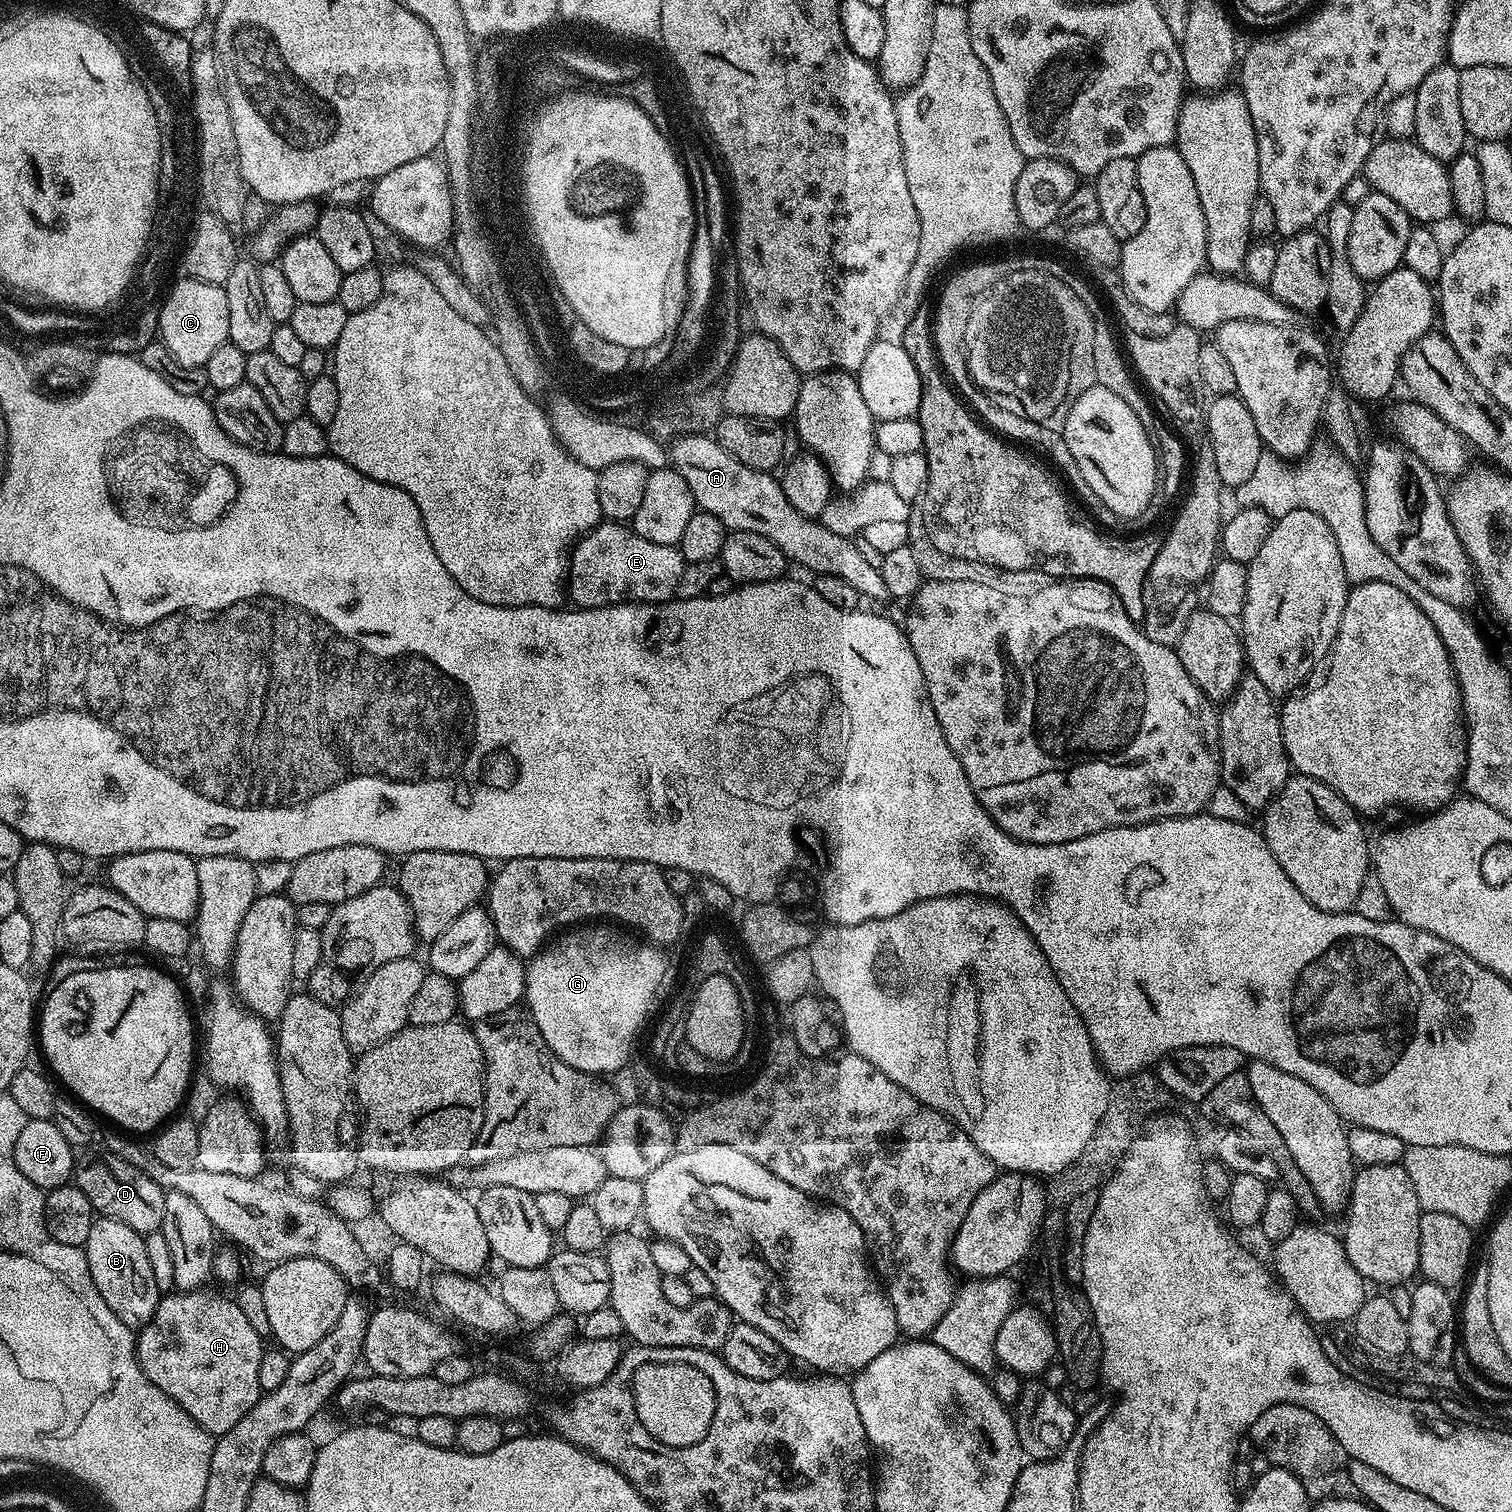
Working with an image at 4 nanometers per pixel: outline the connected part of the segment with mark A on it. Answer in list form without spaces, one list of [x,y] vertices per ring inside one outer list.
[[[693,434],[685,437],[681,442],[683,443],[676,452],[674,450],[671,453],[671,463],[676,471],[682,474],[682,478],[686,478],[686,486],[690,486],[690,494],[697,505],[703,511],[714,514],[714,518],[723,522],[725,529],[762,534],[762,538],[770,538],[770,542],[774,542],[774,546],[778,546],[778,550],[782,550],[784,557],[793,565],[801,564],[816,576],[834,574],[834,578],[843,578],[849,586],[854,586],[854,590],[858,590],[859,595],[869,595],[879,602],[889,599],[886,582],[882,582],[882,574],[873,557],[853,537],[835,533],[819,519],[804,516],[798,510],[794,510],[794,506],[790,506],[786,498],[783,483],[775,475],[755,472],[753,468],[742,466],[742,462],[735,460],[711,435]]]

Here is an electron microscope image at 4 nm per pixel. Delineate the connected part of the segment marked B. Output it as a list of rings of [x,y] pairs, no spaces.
[[[100,1216],[93,1219],[90,1226],[90,1238],[86,1238],[83,1249],[86,1254],[86,1262],[90,1266],[90,1278],[94,1278],[94,1286],[98,1290],[98,1294],[102,1294],[106,1306],[110,1306],[112,1313],[127,1328],[133,1330],[145,1328],[150,1322],[150,1318],[154,1318],[162,1294],[158,1290],[158,1282],[154,1282],[154,1270],[150,1270],[150,1258],[146,1258],[144,1236],[130,1230],[130,1226],[126,1226],[126,1222],[111,1220],[109,1216]]]

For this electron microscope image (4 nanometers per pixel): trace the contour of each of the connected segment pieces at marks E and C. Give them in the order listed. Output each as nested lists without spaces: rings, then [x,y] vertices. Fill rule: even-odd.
[[[601,522],[576,541],[568,562],[566,592],[578,608],[605,608],[611,604],[663,604],[673,599],[685,566],[675,544],[650,542],[620,522]]]
[[[183,278],[172,288],[172,293],[160,308],[159,339],[182,362],[182,366],[203,368],[204,364],[218,350],[218,346],[229,343],[230,310],[226,307],[226,290],[219,284]]]

